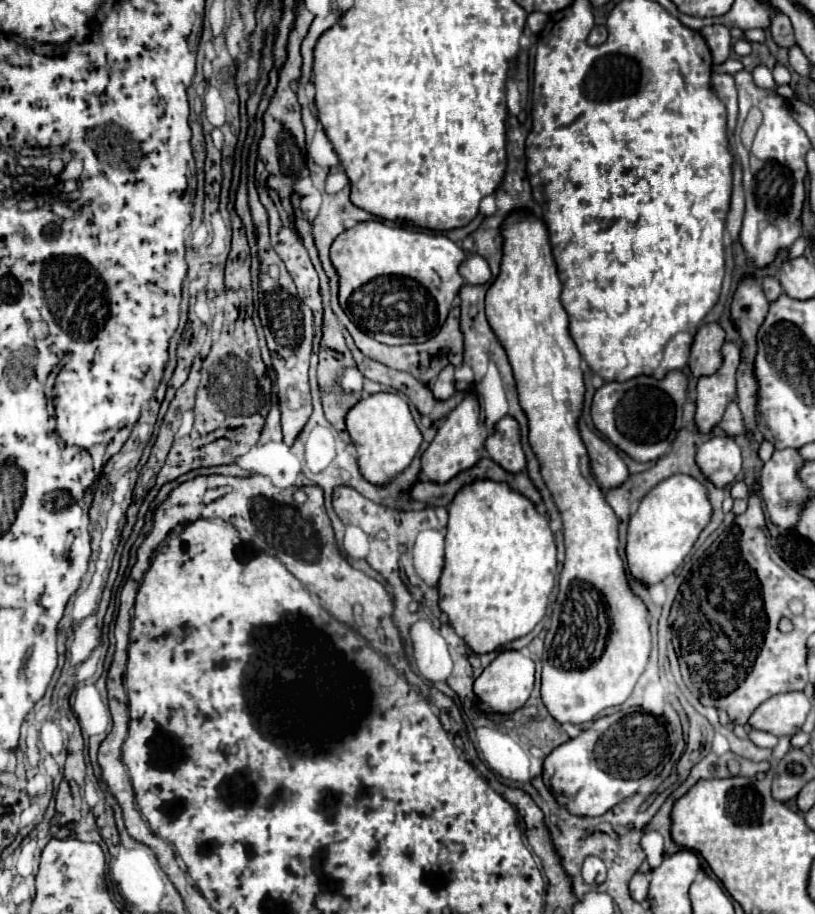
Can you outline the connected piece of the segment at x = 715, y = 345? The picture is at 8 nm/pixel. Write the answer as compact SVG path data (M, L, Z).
M707 323L697 331L697 339L693 341L693 351L689 359L689 369L693 377L707 377L719 371L723 365L721 347L725 341L725 331L717 323Z

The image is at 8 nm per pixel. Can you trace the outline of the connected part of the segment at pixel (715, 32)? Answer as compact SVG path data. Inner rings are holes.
M709 25L701 29L701 35L705 35L705 41L709 43L709 49L713 51L713 63L721 65L729 59L731 53L731 33L725 25Z

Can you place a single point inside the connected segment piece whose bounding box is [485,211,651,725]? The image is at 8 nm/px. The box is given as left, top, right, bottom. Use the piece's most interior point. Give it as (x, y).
(600, 640)

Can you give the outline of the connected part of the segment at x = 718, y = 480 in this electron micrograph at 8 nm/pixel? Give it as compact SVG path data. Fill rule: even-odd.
M711 437L699 445L697 465L709 481L725 487L741 471L741 449L733 437Z

